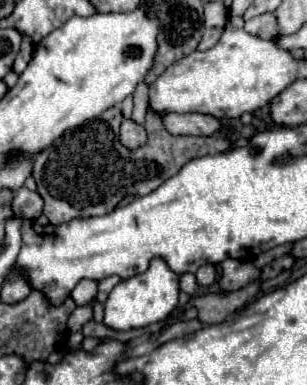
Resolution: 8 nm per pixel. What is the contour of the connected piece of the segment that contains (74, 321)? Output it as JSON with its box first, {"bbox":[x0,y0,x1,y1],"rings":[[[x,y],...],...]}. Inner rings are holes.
{"bbox":[69,306,93,332],"rings":[[[83,306],[83,308],[75,308],[73,310],[73,314],[69,316],[69,332],[79,332],[81,330],[81,326],[87,322],[87,320],[91,320],[91,316],[93,316],[93,308],[91,306]]]}

